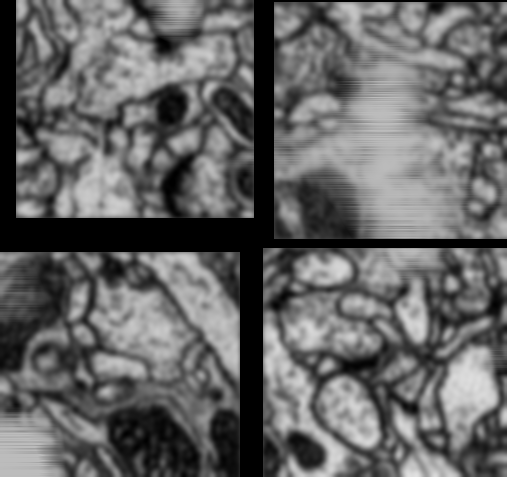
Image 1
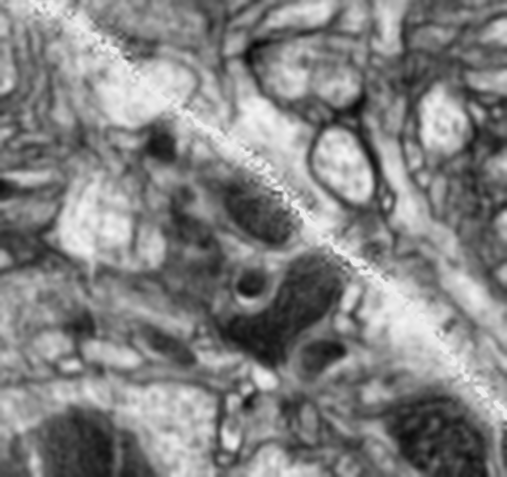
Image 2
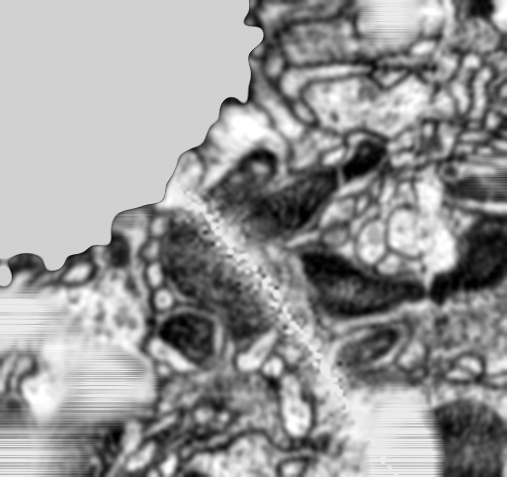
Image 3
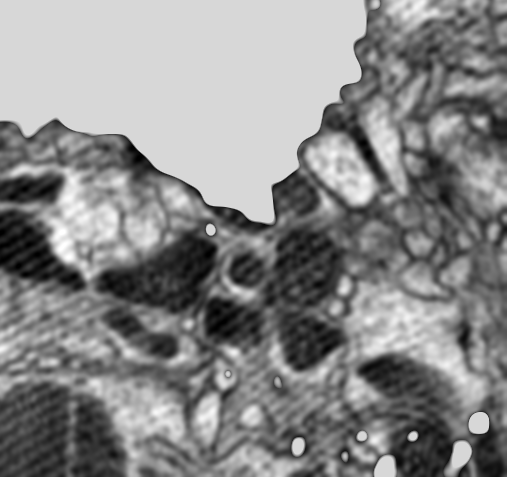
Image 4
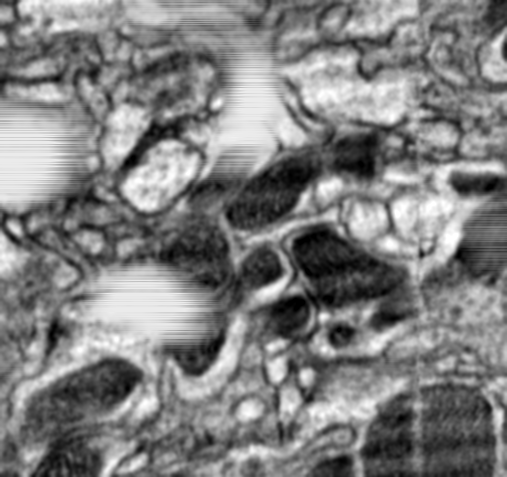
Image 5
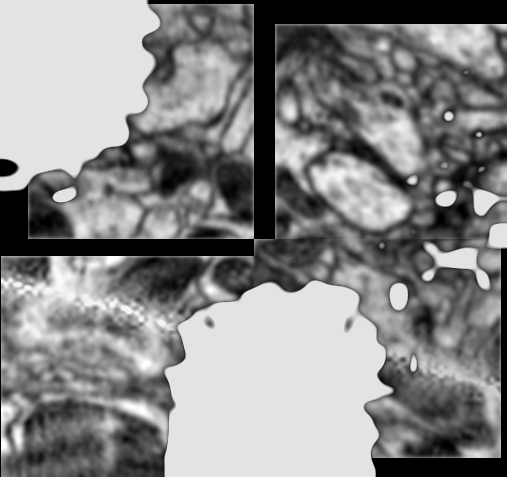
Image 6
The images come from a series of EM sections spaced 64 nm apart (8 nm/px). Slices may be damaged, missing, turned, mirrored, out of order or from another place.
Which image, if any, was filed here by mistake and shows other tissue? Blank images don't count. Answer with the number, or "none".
none

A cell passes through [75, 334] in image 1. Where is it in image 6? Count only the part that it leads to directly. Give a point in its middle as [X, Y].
[319, 273]

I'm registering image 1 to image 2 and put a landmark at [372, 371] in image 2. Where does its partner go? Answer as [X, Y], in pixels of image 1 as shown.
[101, 379]

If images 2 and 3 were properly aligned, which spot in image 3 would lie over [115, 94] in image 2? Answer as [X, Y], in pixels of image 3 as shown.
[408, 100]

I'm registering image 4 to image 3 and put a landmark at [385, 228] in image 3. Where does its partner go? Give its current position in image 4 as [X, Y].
[125, 223]

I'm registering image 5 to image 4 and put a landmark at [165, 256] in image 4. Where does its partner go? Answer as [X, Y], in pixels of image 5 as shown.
[347, 251]

